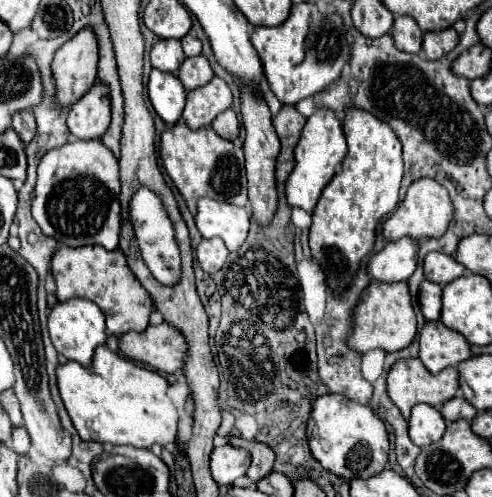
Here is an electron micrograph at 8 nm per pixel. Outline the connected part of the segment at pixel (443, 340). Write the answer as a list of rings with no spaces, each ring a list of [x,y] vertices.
[[[441,320],[425,322],[419,334],[419,358],[431,374],[457,366],[469,356],[471,346],[459,332],[451,332]]]

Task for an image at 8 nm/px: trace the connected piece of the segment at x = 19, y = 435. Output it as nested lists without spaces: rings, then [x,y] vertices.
[[[13,428],[13,450],[21,456],[27,456],[31,450],[31,442],[29,442],[29,434],[25,432],[25,428]]]

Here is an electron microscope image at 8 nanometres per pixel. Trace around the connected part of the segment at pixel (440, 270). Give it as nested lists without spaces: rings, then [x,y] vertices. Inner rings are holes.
[[[429,252],[425,256],[423,264],[425,264],[425,268],[423,268],[425,278],[439,286],[445,286],[451,280],[465,274],[465,266],[461,266],[453,256],[447,256],[443,252]]]

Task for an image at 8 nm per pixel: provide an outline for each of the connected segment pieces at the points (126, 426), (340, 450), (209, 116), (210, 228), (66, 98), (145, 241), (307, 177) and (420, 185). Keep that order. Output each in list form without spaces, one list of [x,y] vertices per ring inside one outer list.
[[[107,346],[95,348],[91,368],[83,368],[71,360],[57,370],[57,388],[77,434],[83,440],[101,444],[109,442],[149,448],[155,442],[161,446],[175,442],[179,414],[165,394],[167,386],[169,384],[161,374],[121,358]]]
[[[325,394],[313,402],[307,424],[307,440],[313,456],[321,466],[343,480],[369,478],[387,466],[389,440],[383,420],[363,404],[357,404],[343,394]]]
[[[213,78],[209,84],[195,88],[187,94],[183,120],[191,130],[209,126],[217,114],[231,106],[231,90],[221,78]]]
[[[203,198],[197,204],[195,224],[197,224],[197,230],[201,232],[203,238],[219,236],[225,242],[225,246],[233,252],[247,238],[249,212],[241,206]]]
[[[83,28],[77,32],[69,42],[65,42],[53,58],[51,72],[55,80],[55,102],[59,108],[69,108],[73,106],[97,80],[97,60],[99,60],[99,50],[97,50],[97,38],[91,28]]]
[[[139,188],[131,200],[129,212],[131,212],[131,222],[135,226],[135,236],[139,236],[139,248],[141,248],[141,256],[143,256],[147,268],[161,284],[167,284],[167,286],[175,284],[179,278],[179,272],[181,272],[179,246],[175,244],[173,224],[167,218],[167,212],[165,212],[159,196],[155,196],[155,192],[151,192],[147,188]]]
[[[319,108],[313,116],[307,118],[307,124],[301,132],[301,138],[295,146],[295,168],[291,176],[285,182],[285,196],[287,204],[291,208],[301,208],[305,212],[313,212],[321,190],[327,186],[327,182],[335,176],[343,162],[343,154],[347,152],[347,142],[343,134],[341,120],[333,114],[329,108]]]
[[[421,178],[421,180],[415,180],[409,186],[409,190],[407,190],[405,198],[399,202],[397,210],[385,220],[383,236],[389,242],[397,242],[403,236],[413,238],[413,240],[439,238],[439,236],[445,234],[451,218],[453,218],[453,204],[449,200],[447,190],[441,184],[437,184],[435,180],[431,180],[431,178]]]

